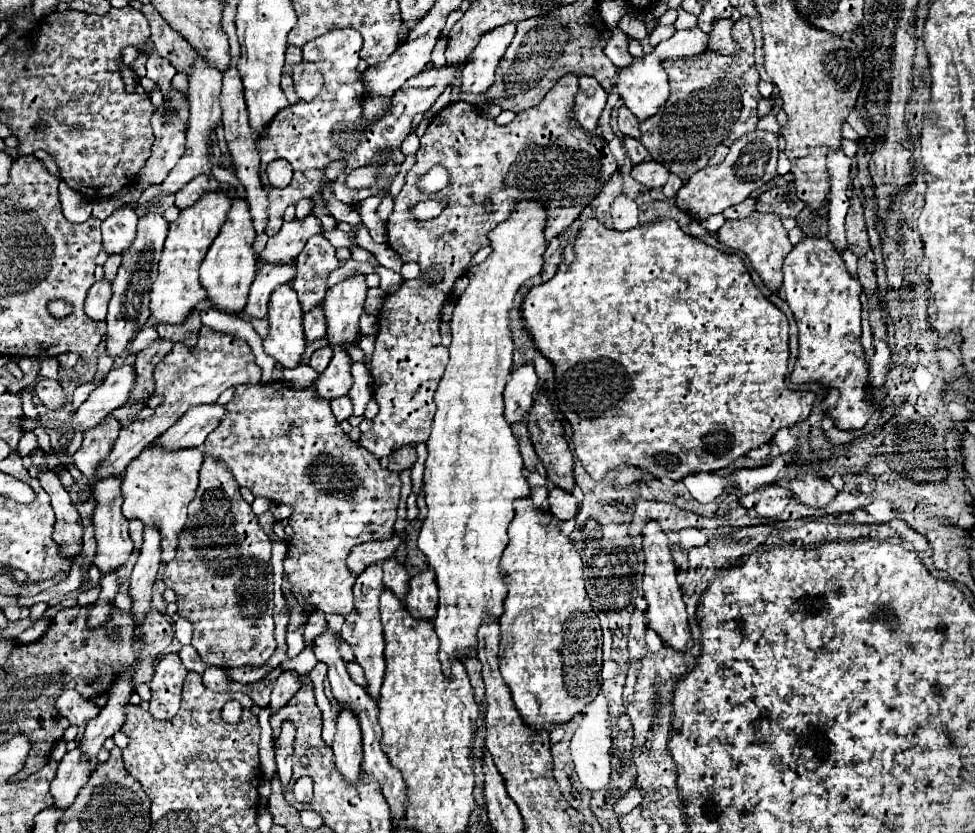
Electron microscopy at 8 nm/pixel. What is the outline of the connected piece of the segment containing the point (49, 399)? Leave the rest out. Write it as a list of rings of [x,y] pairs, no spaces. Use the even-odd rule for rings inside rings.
[[[42,378],[32,392],[42,400],[42,404],[44,404],[48,410],[62,410],[62,408],[66,406],[66,402],[68,402],[64,390],[60,388],[60,384],[58,384],[56,380]]]

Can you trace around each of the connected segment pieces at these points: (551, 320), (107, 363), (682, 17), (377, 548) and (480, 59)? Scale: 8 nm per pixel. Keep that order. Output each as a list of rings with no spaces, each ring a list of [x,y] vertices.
[[[594,218],[586,220],[574,242],[566,246],[564,260],[556,276],[540,286],[534,286],[526,294],[520,310],[524,316],[524,328],[532,336],[536,350],[554,366],[558,408],[572,426],[574,452],[594,480],[602,480],[608,470],[614,470],[622,464],[638,466],[652,476],[670,480],[682,480],[684,476],[698,472],[714,472],[726,468],[748,450],[770,442],[776,430],[802,422],[810,414],[814,394],[800,394],[784,386],[789,359],[789,323],[786,316],[756,288],[740,256],[720,252],[712,246],[706,246],[698,238],[684,234],[674,220],[636,226],[626,232],[604,228]]]
[[[102,352],[102,354],[98,357],[98,369],[95,376],[95,381],[97,382],[97,385],[100,385],[100,382],[104,382],[106,375],[112,369],[113,362],[114,360],[112,356],[108,356],[108,352]]]
[[[678,8],[678,17],[676,22],[674,23],[674,26],[676,30],[694,28],[694,26],[696,26],[696,16],[692,16],[692,14],[684,12],[682,8]]]
[[[392,536],[392,540],[386,542],[368,542],[368,544],[360,544],[356,548],[352,548],[346,566],[350,570],[350,574],[358,576],[362,574],[372,562],[376,560],[384,560],[388,556],[392,556],[396,552],[396,548],[400,546],[400,538]]]
[[[504,24],[492,32],[482,34],[478,46],[470,54],[468,64],[462,70],[462,92],[482,94],[494,82],[494,70],[504,56],[506,48],[512,44],[516,34],[516,24]]]

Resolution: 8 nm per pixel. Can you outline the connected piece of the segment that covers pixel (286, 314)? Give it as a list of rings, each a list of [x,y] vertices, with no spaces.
[[[282,284],[272,292],[268,326],[268,336],[262,342],[264,352],[284,368],[296,368],[304,354],[306,340],[302,330],[302,306],[292,286]]]

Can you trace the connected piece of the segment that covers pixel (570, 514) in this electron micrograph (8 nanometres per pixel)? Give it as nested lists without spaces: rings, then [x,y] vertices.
[[[554,488],[548,494],[548,504],[550,504],[550,512],[558,518],[558,520],[570,520],[576,516],[578,508],[576,508],[576,498],[570,492],[564,492],[562,488]]]

